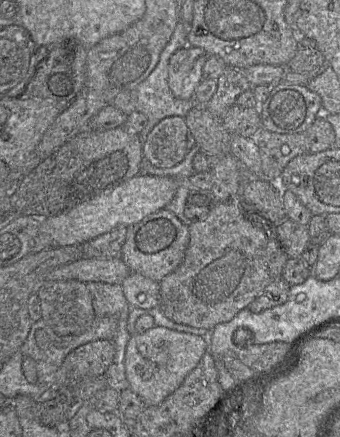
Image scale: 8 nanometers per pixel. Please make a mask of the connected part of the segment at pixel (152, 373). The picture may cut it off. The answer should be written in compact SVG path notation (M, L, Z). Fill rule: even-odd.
M154 326L142 334L133 334L125 353L125 370L130 389L146 406L158 405L182 384L205 352L207 352L207 342L198 335L161 326Z

